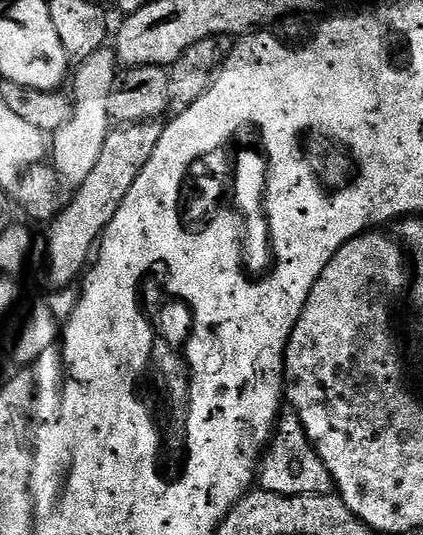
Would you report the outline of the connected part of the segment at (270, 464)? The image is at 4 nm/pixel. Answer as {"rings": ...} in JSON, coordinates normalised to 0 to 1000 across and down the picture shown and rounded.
{"rings":[[[695,770],[681,774],[655,791],[652,809],[617,862],[617,914],[671,927],[783,921],[792,914],[790,893],[778,879],[783,873],[766,862],[754,836],[738,824],[712,779]]]}

